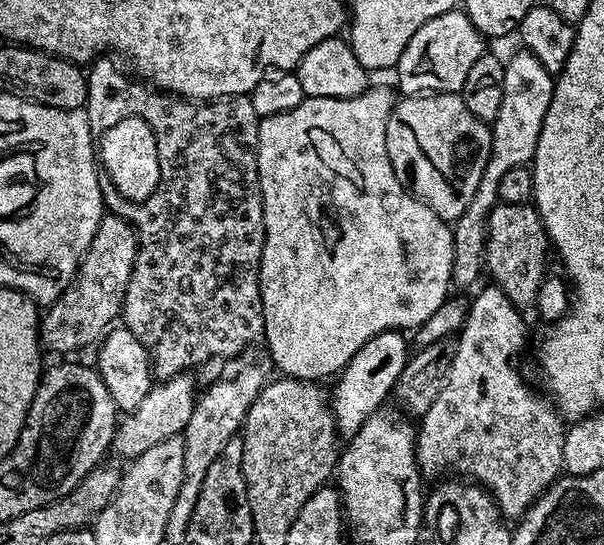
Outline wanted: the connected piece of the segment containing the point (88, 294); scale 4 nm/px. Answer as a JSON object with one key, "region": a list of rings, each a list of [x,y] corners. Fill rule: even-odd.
{"region":[[[103,213],[98,230],[92,236],[92,244],[88,244],[82,261],[78,263],[74,279],[57,300],[45,307],[41,315],[38,336],[49,353],[51,350],[54,354],[70,356],[73,350],[82,350],[90,345],[93,347],[115,325],[122,313],[137,251],[137,229],[126,218]]]}

